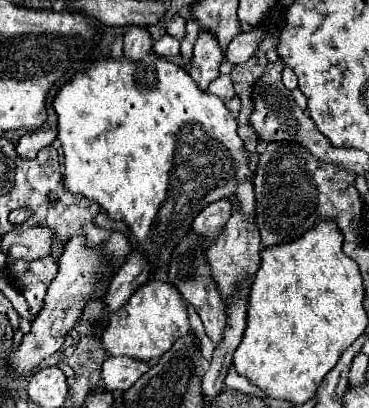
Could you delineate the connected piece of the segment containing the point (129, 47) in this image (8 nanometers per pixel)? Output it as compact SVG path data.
M130 26L128 32L124 34L124 58L128 58L130 62L146 58L150 52L150 46L152 42L146 28Z

